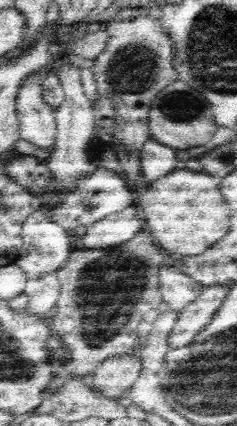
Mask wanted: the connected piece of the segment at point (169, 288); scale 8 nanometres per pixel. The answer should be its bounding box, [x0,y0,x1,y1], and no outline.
[159,260,203,315]

